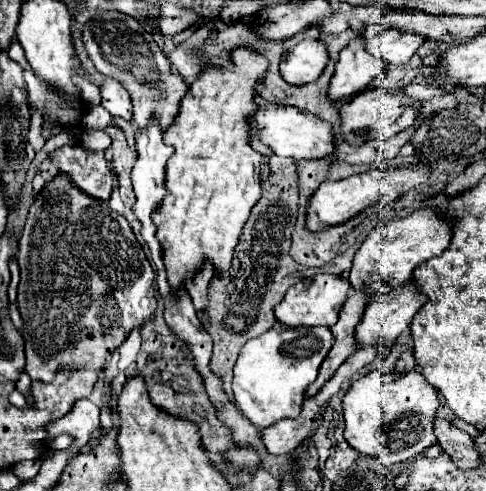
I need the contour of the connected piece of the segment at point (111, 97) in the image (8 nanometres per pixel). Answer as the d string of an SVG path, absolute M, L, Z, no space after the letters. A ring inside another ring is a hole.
M104 78L100 92L102 92L102 106L112 116L118 116L118 118L124 118L126 122L132 122L132 100L130 100L130 94L122 88L122 84L114 82L112 78Z

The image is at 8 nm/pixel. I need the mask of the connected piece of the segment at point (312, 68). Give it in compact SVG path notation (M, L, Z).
M304 38L282 58L282 78L294 86L314 82L326 68L328 60L328 50L320 40Z

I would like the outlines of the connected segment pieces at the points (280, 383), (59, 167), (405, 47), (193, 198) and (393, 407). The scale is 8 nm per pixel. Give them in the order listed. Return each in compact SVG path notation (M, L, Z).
M328 326L314 328L270 328L258 338L248 340L234 366L234 398L246 418L258 428L266 428L282 418L298 416L306 388L316 380L320 364L334 346L334 334Z
M74 144L62 146L48 156L56 172L68 176L78 190L96 200L110 200L114 192L114 170L104 152L88 152L80 144Z
M392 28L392 30L380 32L374 38L370 38L368 50L370 54L378 56L386 64L404 64L414 56L414 52L422 44L424 44L424 36Z
M238 46L230 52L228 68L206 68L198 80L188 86L186 96L180 100L178 116L164 132L166 144L174 146L174 154L166 166L166 200L162 202L162 212L154 216L158 226L158 240L164 248L164 264L168 272L168 282L178 288L192 278L202 262L212 262L218 272L226 272L232 262L234 248L240 238L240 230L248 220L250 208L260 196L260 152L250 146L250 118L258 112L256 94L258 84L264 82L264 66L270 64L260 52Z
M368 372L366 376L352 382L346 390L344 408L344 438L360 454L376 456L384 466L412 460L420 456L428 446L436 444L434 418L440 400L438 392L418 372Z

